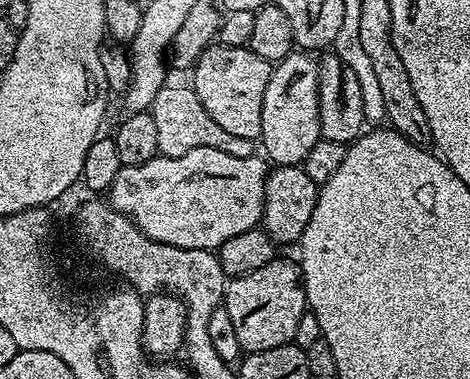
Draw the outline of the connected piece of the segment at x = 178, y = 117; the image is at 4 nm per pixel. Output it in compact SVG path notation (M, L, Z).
M164 84L158 91L158 95L154 95L150 112L158 130L159 156L186 155L186 151L194 151L194 147L214 147L218 151L226 151L230 155L239 157L253 156L253 142L242 139L238 135L230 135L230 131L218 127L218 123L214 123L210 115L206 115L206 107L202 107L202 99L198 99L196 92L187 84Z

